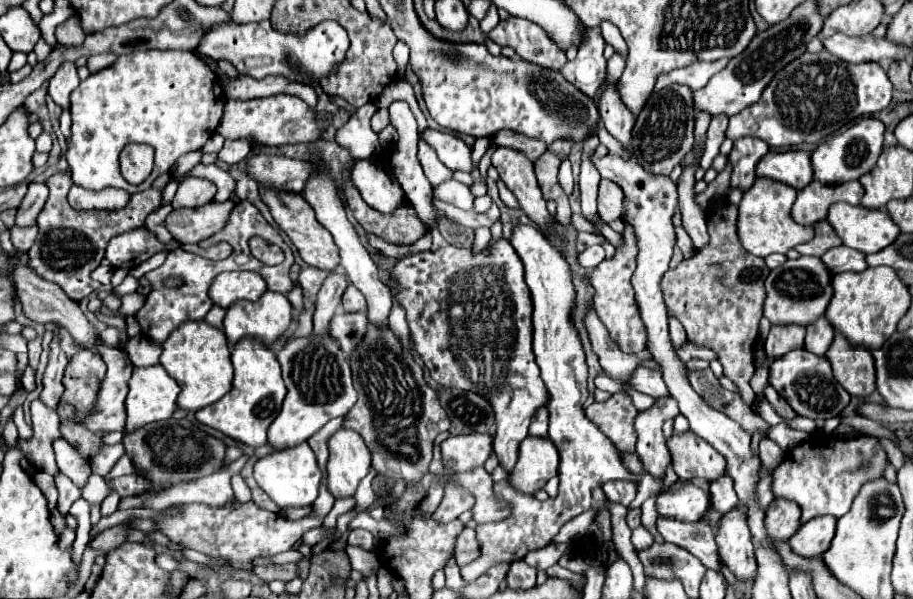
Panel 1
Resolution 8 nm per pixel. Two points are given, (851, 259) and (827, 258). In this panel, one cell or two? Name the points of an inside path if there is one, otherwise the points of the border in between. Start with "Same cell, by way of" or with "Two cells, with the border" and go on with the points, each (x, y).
Same cell, by way of (846, 266)

